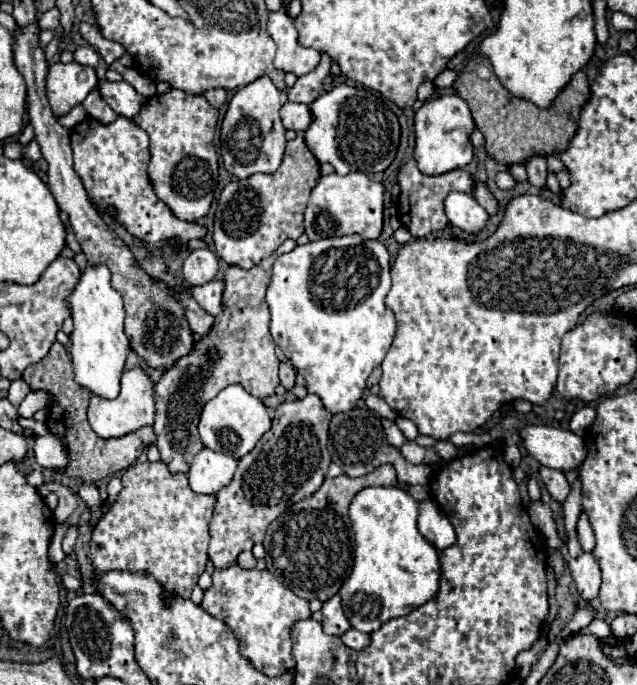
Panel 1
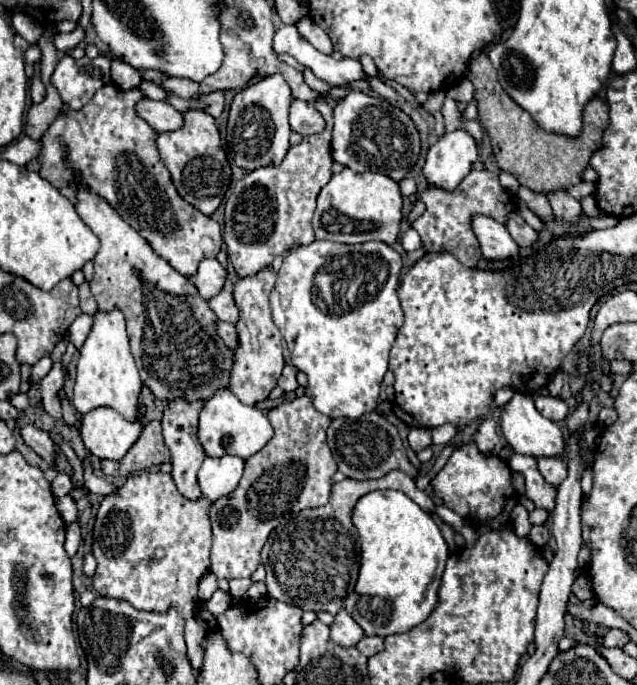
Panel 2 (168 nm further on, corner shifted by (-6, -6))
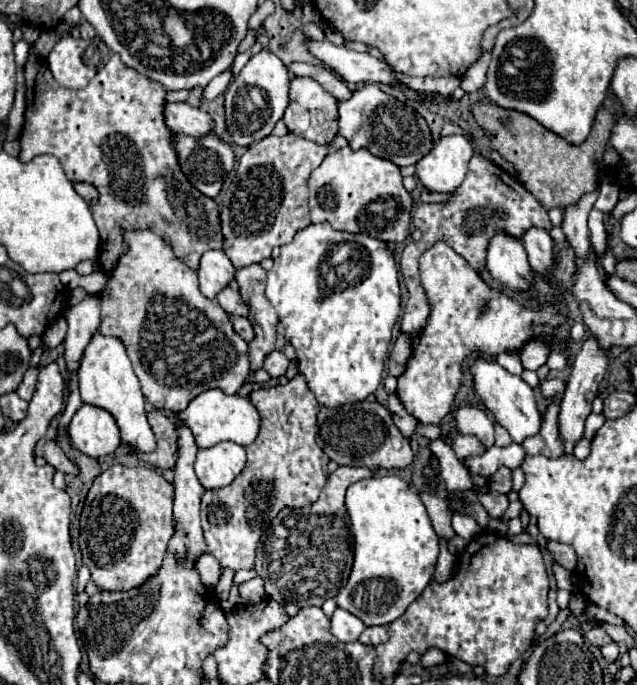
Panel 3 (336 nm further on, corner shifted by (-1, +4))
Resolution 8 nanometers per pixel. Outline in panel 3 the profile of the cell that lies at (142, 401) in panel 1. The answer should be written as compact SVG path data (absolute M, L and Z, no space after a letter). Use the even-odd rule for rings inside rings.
M83 404L69 422L67 436L85 456L103 458L119 448L119 428L103 408Z

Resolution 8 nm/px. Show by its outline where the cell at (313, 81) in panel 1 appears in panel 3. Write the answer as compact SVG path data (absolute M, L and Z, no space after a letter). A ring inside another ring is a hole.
M287 134L283 138L265 136L251 144L239 158L237 174L221 200L221 222L225 246L223 252L235 268L261 262L271 256L275 246L285 246L297 230L311 224L307 206L309 174L323 162L329 146Z

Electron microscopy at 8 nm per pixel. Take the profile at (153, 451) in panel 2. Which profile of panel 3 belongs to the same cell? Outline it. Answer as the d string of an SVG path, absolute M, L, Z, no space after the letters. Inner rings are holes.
M161 410L149 412L147 420L149 420L149 424L157 436L157 450L151 454L135 454L135 456L139 460L153 464L155 468L161 468L161 470L173 468L175 460L177 460L177 450L179 450L177 424L173 420L169 420L169 416Z

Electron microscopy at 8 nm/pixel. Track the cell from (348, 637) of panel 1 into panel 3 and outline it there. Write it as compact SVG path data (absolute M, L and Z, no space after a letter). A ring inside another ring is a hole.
M369 626L369 628L365 628L365 632L361 634L359 642L361 642L361 644L371 644L371 646L383 644L383 642L387 642L387 628L385 628L385 626Z

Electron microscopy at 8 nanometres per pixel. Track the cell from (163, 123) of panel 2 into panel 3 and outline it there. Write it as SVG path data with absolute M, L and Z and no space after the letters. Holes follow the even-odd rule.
M187 102L167 104L165 106L165 120L171 132L187 134L187 136L207 136L213 132L213 118L197 106Z

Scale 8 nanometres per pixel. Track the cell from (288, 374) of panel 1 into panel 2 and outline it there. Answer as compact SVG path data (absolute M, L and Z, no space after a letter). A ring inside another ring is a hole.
M286 364L284 366L284 372L282 372L282 376L280 376L280 380L278 380L278 386L284 390L284 392L294 392L296 388L298 388L298 384L296 384L296 366L292 366L292 364Z

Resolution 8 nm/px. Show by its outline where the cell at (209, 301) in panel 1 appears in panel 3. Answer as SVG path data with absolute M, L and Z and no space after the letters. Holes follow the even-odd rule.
M231 288L219 292L217 302L229 316L247 316L247 304L241 300L241 294L233 292Z

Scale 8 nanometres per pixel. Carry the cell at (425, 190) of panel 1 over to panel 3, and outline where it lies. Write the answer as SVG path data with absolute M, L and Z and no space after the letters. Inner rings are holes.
M475 154L471 158L467 178L453 192L453 196L445 204L421 204L413 214L413 224L423 232L423 238L419 242L407 244L401 254L401 272L409 288L409 302L405 306L405 314L401 320L401 332L411 334L417 334L425 328L427 316L431 312L427 294L419 280L419 258L435 242L447 242L457 254L463 254L463 258L473 266L475 272L481 274L485 270L487 240L491 240L491 236L495 236L499 228L503 228L503 232L515 238L523 238L523 232L527 232L527 228L533 226L543 228L547 232L553 228L547 210L535 200L535 196L523 184L511 178L505 170L501 170L497 164L493 164L489 158L481 154Z

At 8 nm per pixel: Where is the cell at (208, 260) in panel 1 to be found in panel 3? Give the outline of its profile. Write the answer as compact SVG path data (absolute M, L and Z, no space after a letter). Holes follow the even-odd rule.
M209 250L201 258L199 266L199 286L203 296L213 300L229 282L235 278L235 266L223 254L223 250Z

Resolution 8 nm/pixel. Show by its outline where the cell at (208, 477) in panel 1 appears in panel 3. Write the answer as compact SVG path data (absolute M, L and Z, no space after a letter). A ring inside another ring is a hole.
M221 442L213 448L199 450L195 472L203 488L223 488L231 484L245 468L245 448L235 442Z

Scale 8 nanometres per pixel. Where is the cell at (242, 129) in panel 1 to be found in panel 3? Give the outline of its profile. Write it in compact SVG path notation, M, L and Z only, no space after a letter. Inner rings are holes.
M263 48L255 56L249 58L241 74L231 82L225 92L225 112L227 112L227 128L239 146L249 146L251 142L259 142L271 134L273 126L289 104L289 72L287 66L269 50Z

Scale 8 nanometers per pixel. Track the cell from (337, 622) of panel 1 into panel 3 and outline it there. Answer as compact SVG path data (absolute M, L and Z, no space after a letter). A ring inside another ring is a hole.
M337 608L333 618L331 618L331 634L339 640L339 642L355 642L361 632L365 630L365 624L353 616L351 612Z

